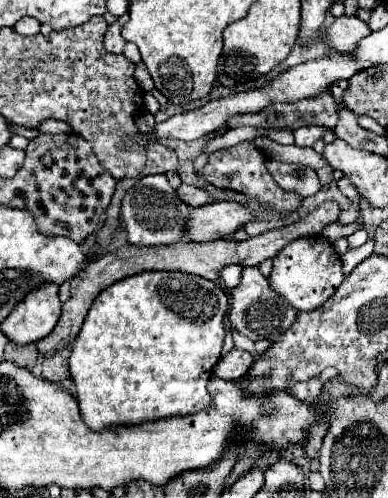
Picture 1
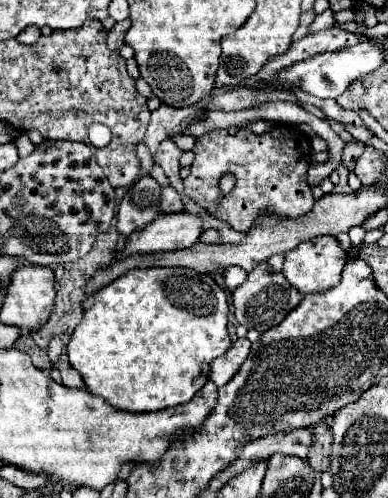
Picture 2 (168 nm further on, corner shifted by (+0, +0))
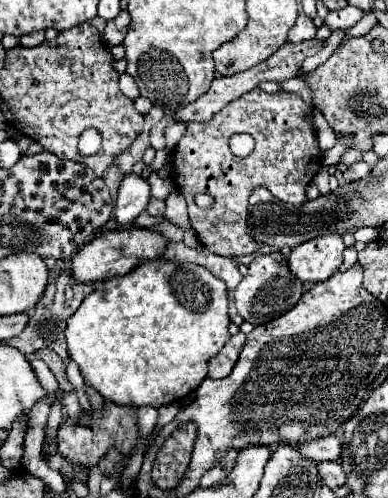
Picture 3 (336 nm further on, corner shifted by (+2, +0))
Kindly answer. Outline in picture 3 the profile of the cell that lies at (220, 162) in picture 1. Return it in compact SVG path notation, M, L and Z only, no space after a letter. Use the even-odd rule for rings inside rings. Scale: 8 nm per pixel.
M253 88L251 92L245 92L243 96L239 96L235 102L229 102L209 122L187 124L183 138L179 140L177 148L171 154L171 180L187 200L189 220L191 220L193 230L197 232L197 238L213 254L239 258L245 254L253 254L261 248L261 244L255 240L255 236L247 224L247 200L249 200L251 190L255 186L267 188L275 198L279 198L281 202L293 204L293 206L301 206L303 202L307 202L305 188L309 186L313 176L323 166L323 152L319 148L311 116L313 116L313 108L309 104L305 104L305 100L295 92L283 92L281 90L281 92L267 94L261 88ZM237 132L247 132L255 140L255 150L245 158L239 158L229 150L229 138ZM199 192L213 196L215 202L213 202L211 210L201 210L195 204L193 198Z

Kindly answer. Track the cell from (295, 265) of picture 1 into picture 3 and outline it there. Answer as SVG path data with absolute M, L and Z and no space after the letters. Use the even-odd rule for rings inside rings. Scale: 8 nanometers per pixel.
M317 236L291 252L289 268L301 282L325 282L343 264L343 250L345 244L341 236Z

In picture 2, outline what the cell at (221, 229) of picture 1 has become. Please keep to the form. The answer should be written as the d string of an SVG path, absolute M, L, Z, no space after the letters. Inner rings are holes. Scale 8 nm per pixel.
M161 214L159 220L127 238L127 248L123 254L191 248L199 242L203 232L203 220L197 214Z

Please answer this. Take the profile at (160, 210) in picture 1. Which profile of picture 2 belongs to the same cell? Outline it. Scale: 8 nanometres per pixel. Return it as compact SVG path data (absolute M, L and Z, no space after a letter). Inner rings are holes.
M143 176L135 182L117 210L117 232L125 238L133 232L141 232L147 224L161 216L161 186L151 176Z

